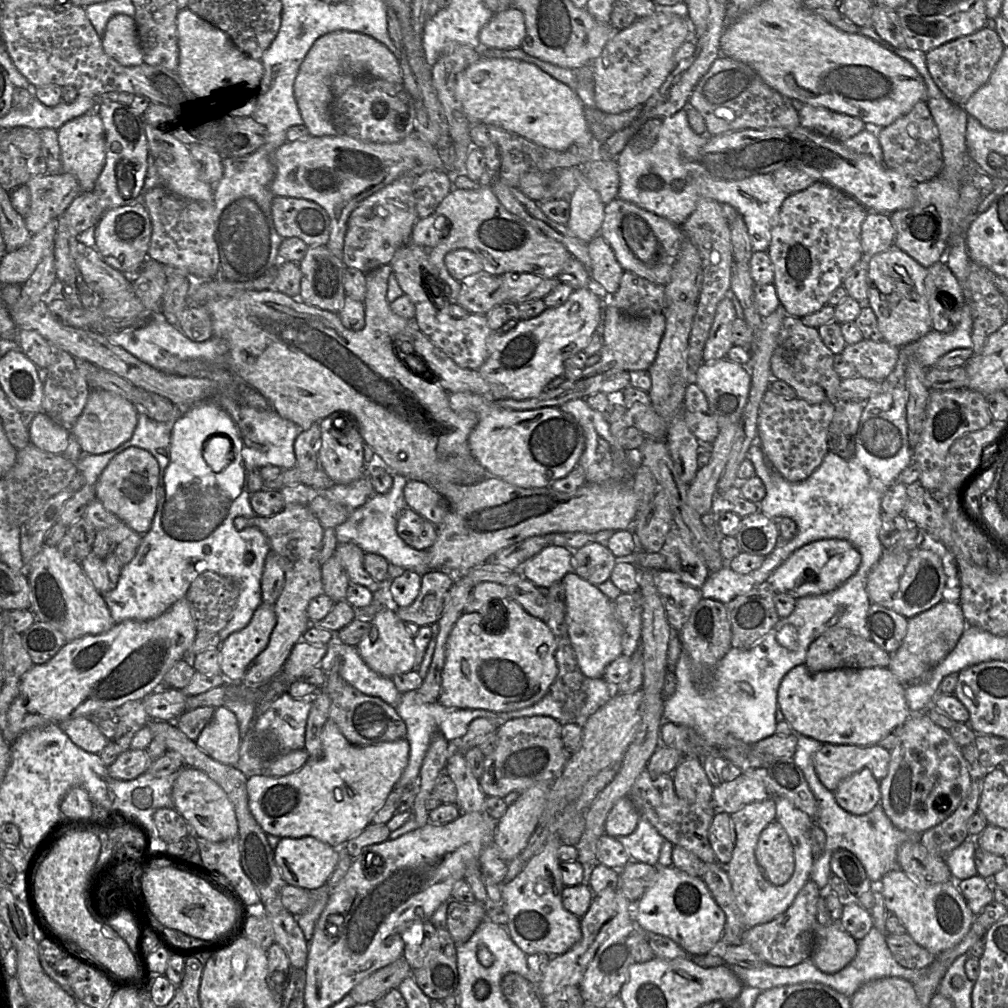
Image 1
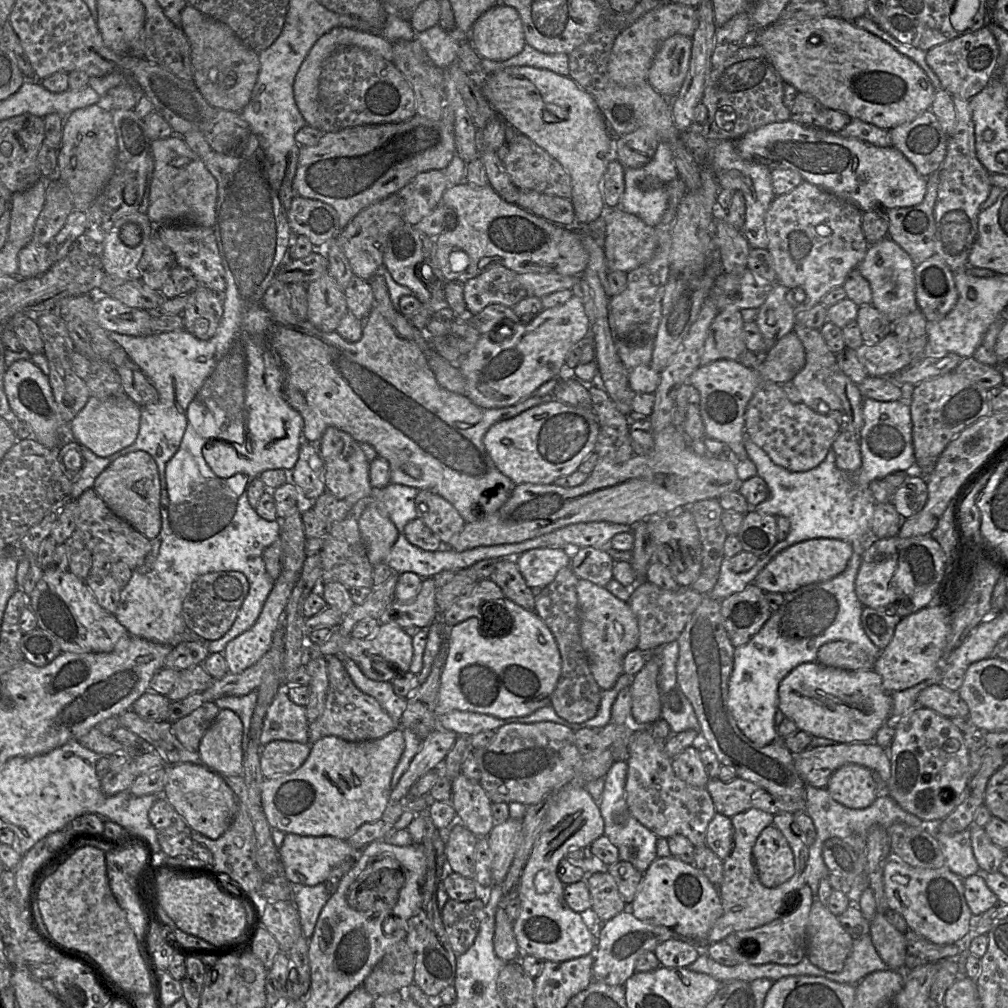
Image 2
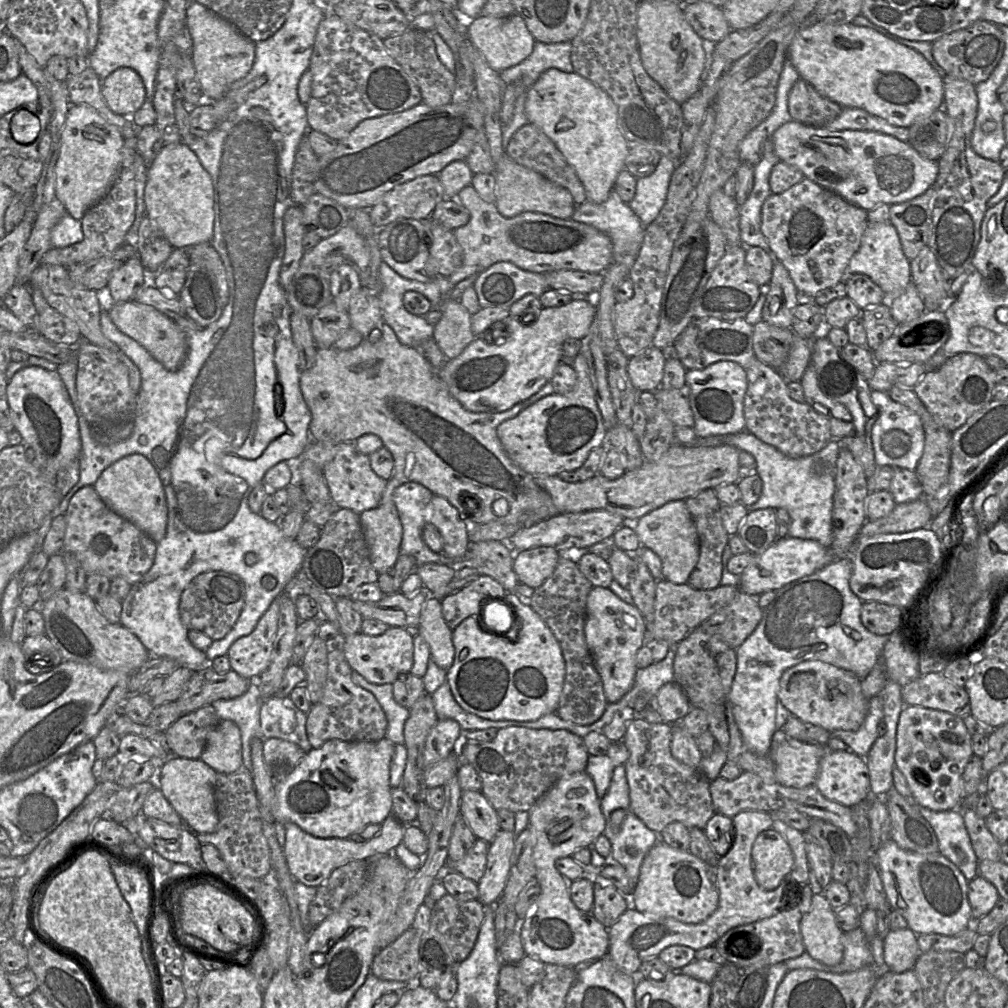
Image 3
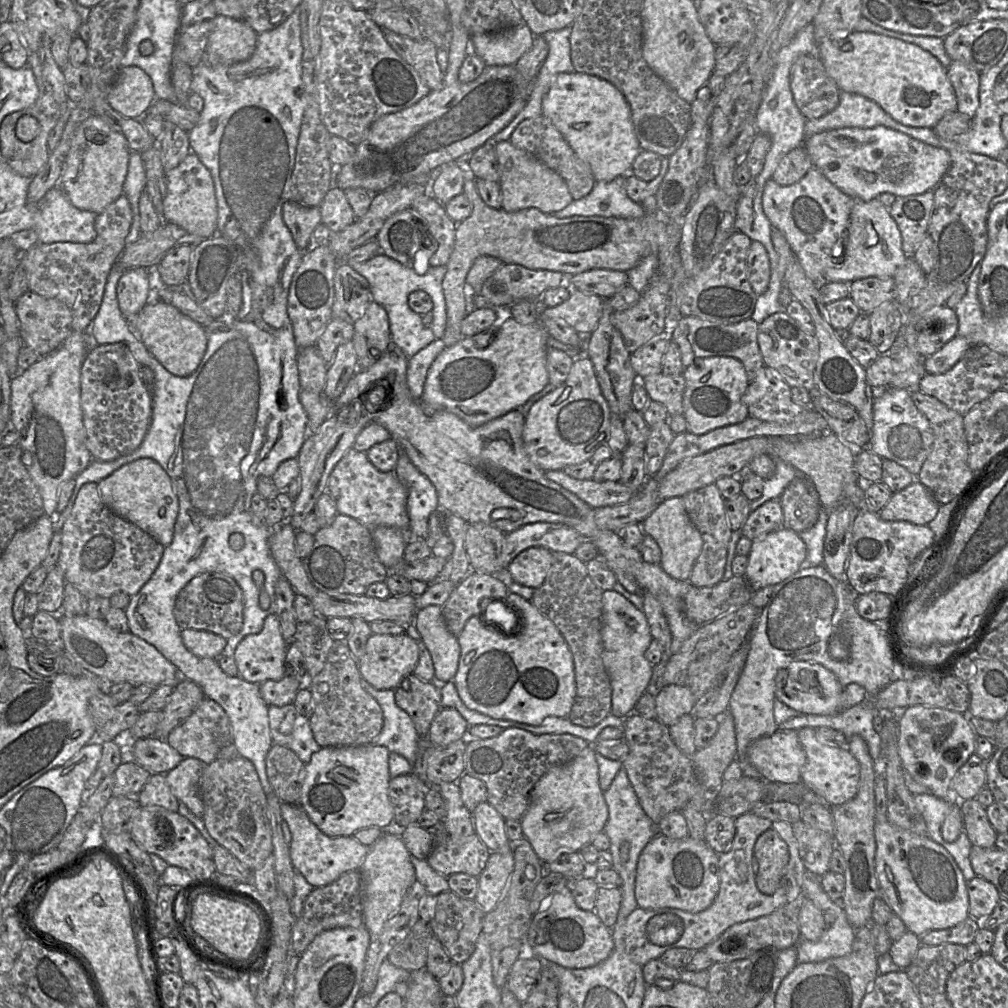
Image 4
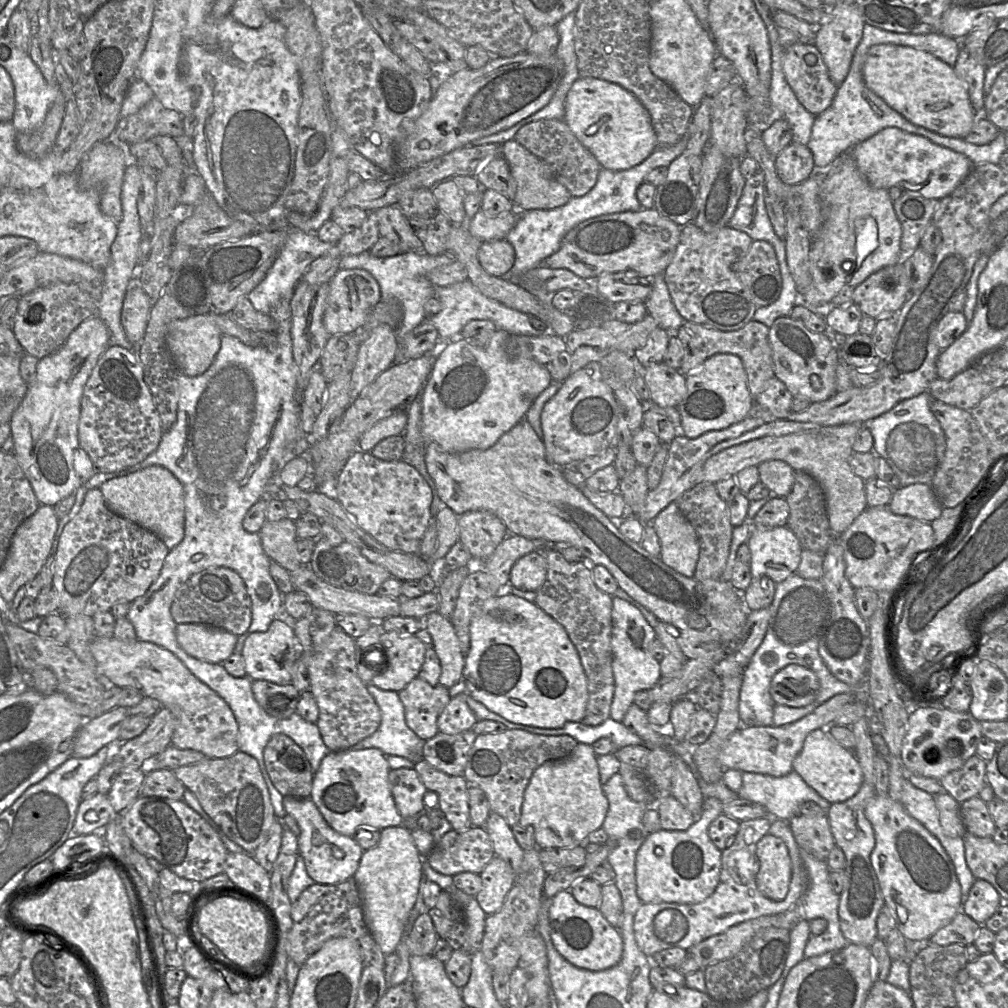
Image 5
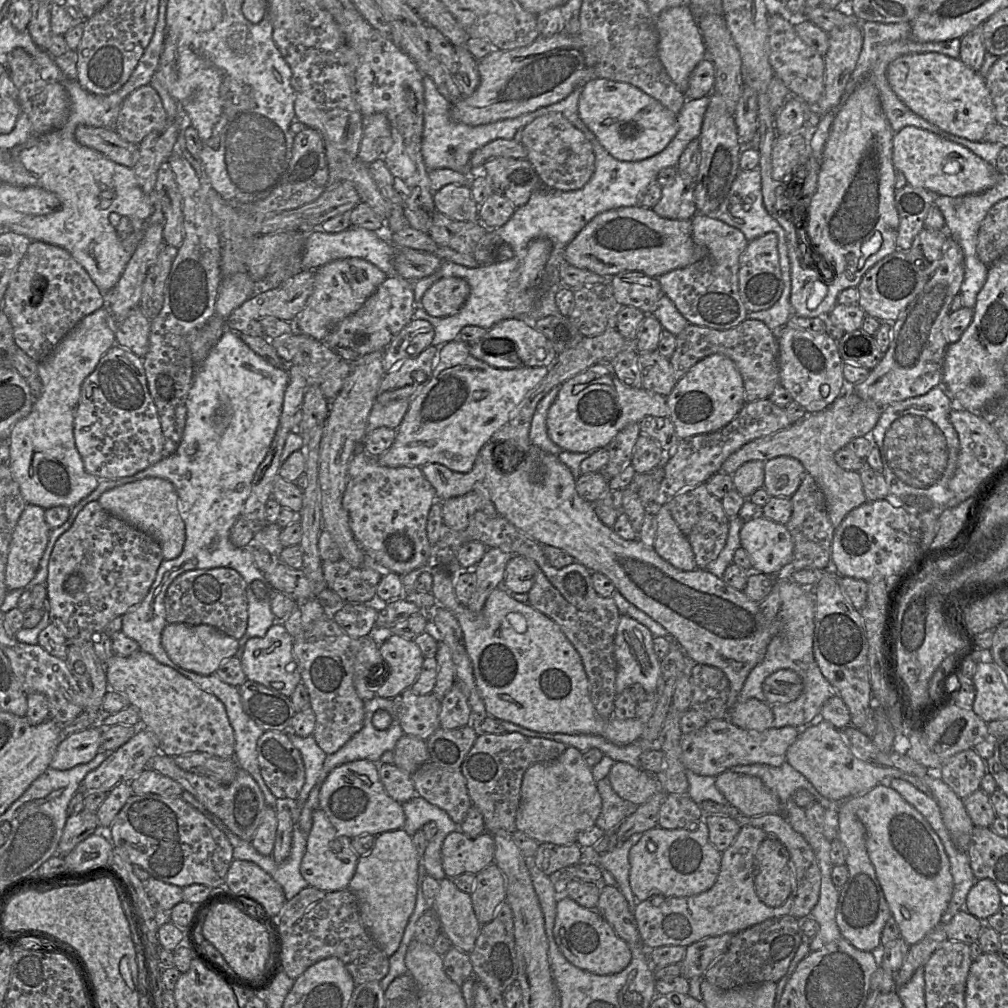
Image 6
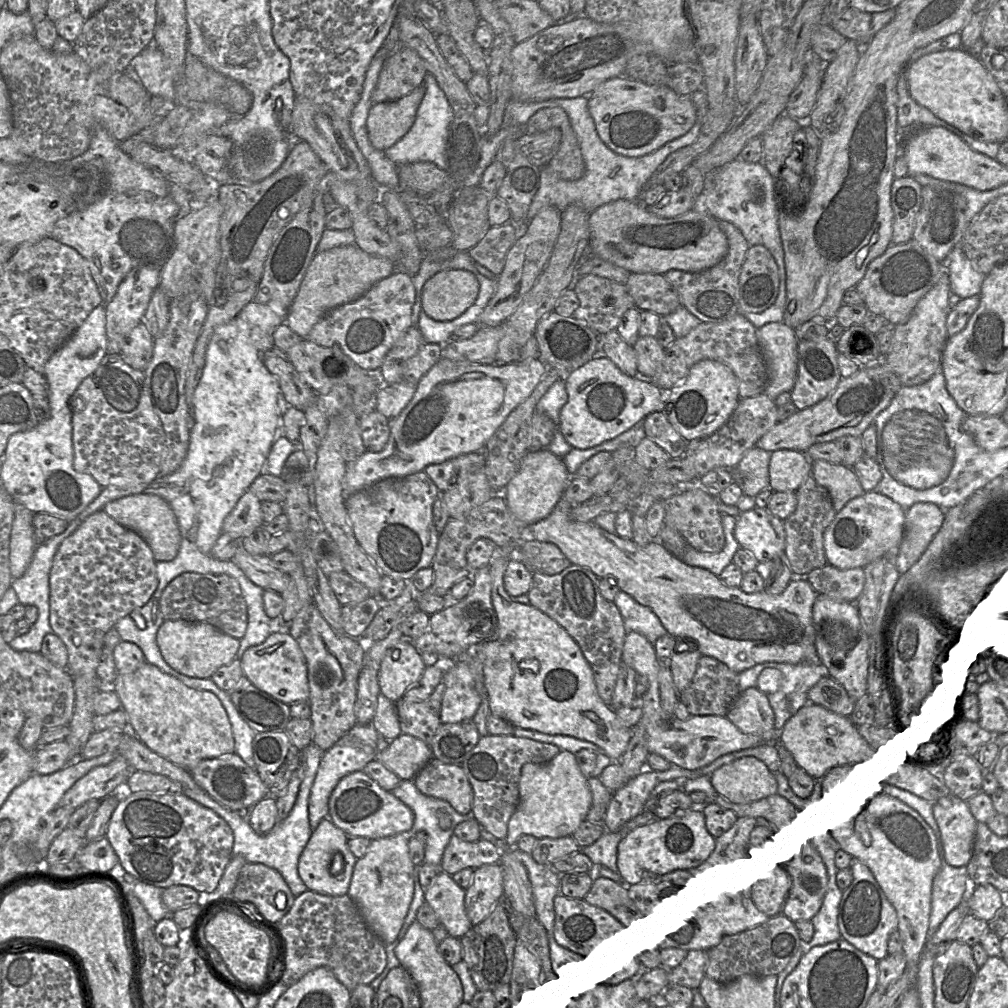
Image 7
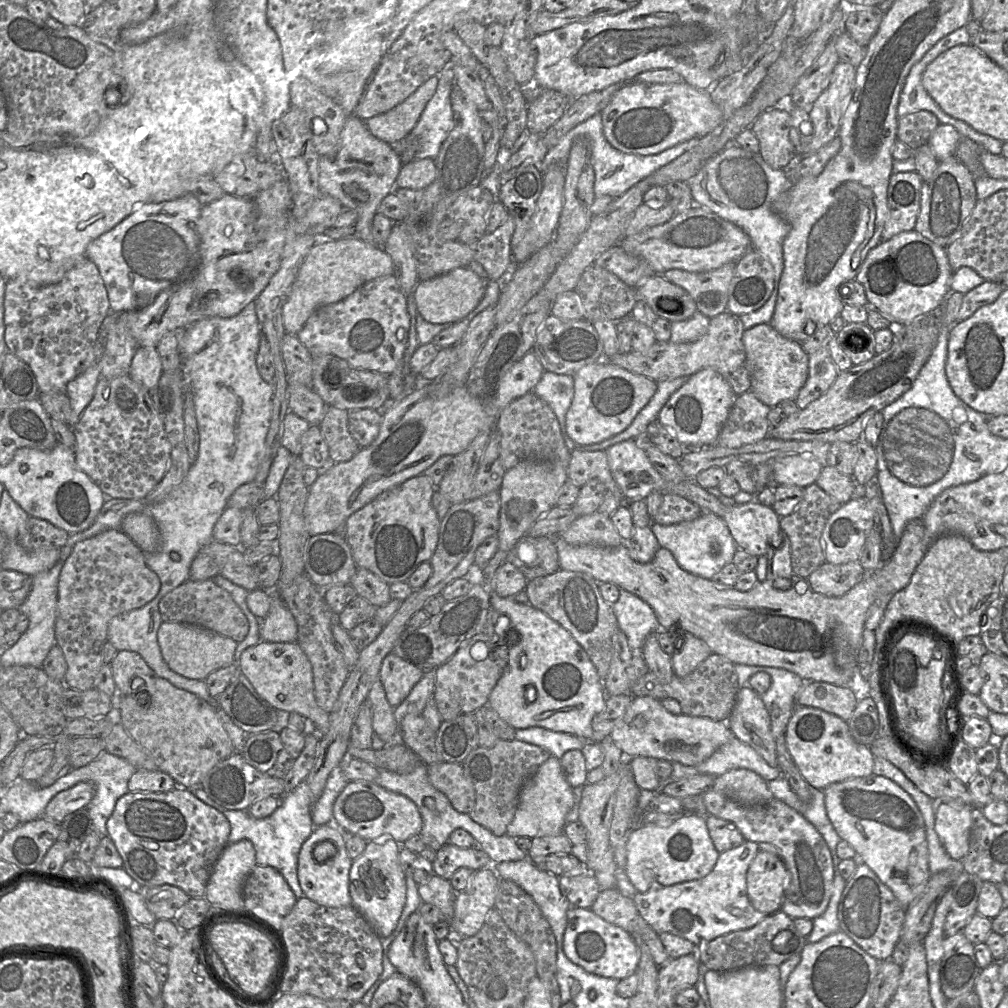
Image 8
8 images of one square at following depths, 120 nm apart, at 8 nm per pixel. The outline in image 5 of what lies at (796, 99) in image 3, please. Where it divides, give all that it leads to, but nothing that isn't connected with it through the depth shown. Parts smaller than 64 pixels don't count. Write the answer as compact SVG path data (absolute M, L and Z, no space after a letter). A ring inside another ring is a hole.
M813 42L788 46L784 53L783 72L797 99L810 113L818 115L831 105L838 87L831 80L823 57Z

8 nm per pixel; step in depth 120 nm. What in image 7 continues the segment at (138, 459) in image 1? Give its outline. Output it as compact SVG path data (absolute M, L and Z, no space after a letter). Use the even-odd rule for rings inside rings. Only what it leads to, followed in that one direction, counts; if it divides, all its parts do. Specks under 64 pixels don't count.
M145 493L124 496L108 502L102 510L122 526L141 535L156 561L171 561L176 557L181 542L180 529L172 508L160 496Z

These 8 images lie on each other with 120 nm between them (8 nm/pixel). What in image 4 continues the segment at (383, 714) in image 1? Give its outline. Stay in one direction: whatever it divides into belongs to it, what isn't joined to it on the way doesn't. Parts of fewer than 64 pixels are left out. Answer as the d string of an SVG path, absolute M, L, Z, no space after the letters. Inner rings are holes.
M334 641L321 672L313 679L305 681L303 686L308 686L313 699L313 713L309 718L311 730L322 748L366 745L380 734L384 725L382 709L376 699L362 687L361 678L357 661L346 642Z

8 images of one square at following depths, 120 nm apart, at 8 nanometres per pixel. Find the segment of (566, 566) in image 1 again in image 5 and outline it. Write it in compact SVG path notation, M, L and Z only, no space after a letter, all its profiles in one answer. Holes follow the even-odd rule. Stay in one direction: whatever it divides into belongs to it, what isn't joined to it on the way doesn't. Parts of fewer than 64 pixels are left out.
M531 551L515 561L509 574L509 585L521 590L537 591L547 576L547 562L537 551Z

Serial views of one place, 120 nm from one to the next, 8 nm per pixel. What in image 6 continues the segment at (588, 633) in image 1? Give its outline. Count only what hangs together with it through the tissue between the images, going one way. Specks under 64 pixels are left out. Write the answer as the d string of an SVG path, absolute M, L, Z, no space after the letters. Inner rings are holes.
M620 616L614 640L616 694L620 694L633 684L642 685L646 693L657 692L660 676L660 660L654 652L653 638L653 634L646 626L629 616Z

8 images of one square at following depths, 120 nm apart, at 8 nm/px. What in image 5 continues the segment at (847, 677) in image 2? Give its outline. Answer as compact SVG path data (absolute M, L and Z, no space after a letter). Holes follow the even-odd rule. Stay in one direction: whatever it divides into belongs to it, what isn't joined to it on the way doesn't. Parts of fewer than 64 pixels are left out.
M789 664L772 677L770 694L775 704L804 707L816 700L819 681L808 668Z

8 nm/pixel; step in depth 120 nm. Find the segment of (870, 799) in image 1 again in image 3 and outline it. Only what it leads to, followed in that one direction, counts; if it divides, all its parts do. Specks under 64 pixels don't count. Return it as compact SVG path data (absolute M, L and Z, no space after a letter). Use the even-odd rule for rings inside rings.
M828 750L820 760L814 786L827 799L852 808L871 796L866 759L850 750Z

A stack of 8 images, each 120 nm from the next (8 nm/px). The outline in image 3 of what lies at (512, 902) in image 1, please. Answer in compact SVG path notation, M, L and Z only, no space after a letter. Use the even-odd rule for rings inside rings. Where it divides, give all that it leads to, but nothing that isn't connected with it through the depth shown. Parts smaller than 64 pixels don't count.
M580 771L559 779L529 810L529 828L534 836L533 861L536 867L535 882L541 888L541 894L534 907L521 918L519 933L526 955L535 957L545 964L560 964L575 968L598 960L608 953L609 933L591 913L585 913L573 903L569 885L573 881L564 878L555 867L556 860L583 847L591 847L604 832L605 818L600 807L594 782L586 771Z

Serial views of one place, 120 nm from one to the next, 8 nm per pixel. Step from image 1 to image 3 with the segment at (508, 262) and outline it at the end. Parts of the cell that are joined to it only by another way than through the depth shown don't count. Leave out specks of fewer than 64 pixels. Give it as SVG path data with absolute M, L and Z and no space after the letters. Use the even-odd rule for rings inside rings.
M471 184L464 187L456 199L469 211L470 218L467 224L453 230L462 249L462 264L444 279L445 295L460 281L477 276L501 261L542 274L560 270L603 274L613 262L611 239L593 226L533 211L504 217L497 210L496 204L484 201Z

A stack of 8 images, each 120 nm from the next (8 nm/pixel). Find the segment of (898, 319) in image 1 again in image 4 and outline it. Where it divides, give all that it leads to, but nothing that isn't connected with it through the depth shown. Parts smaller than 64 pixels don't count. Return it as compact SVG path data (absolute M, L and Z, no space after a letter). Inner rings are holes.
M878 198L870 201L854 199L843 259L841 263L826 269L825 281L851 283L867 277L894 277L907 257L902 248L901 232L889 208L886 208Z

